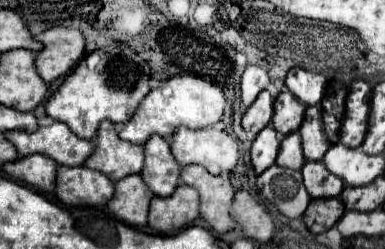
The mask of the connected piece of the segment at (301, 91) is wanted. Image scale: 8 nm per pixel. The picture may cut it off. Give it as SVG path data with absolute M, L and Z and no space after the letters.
M292 68L286 76L286 88L306 106L316 106L326 92L328 78L302 68Z

